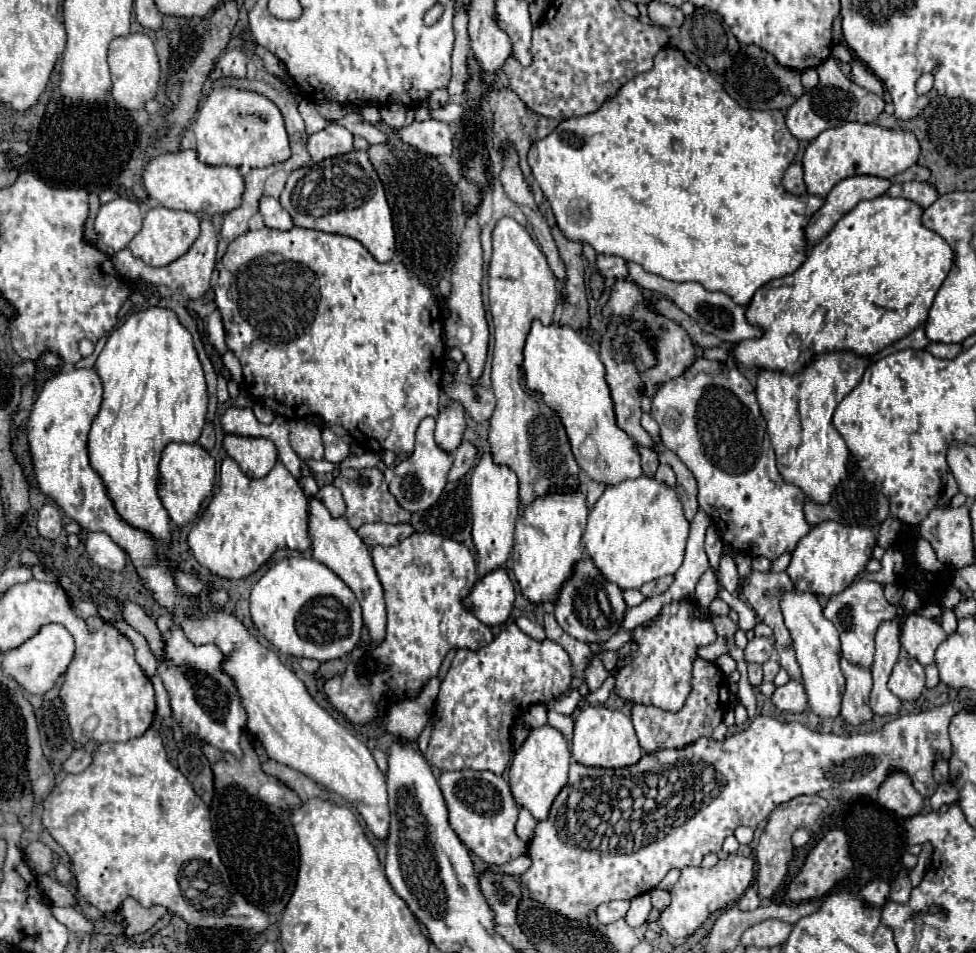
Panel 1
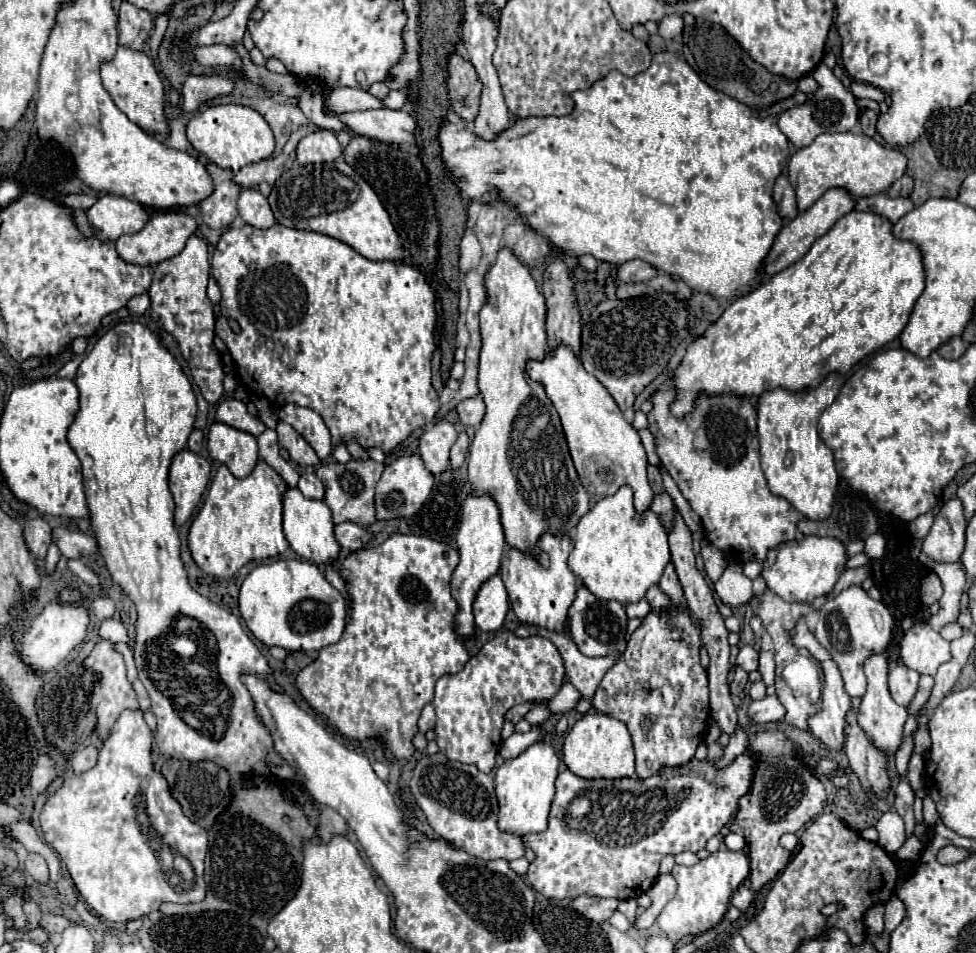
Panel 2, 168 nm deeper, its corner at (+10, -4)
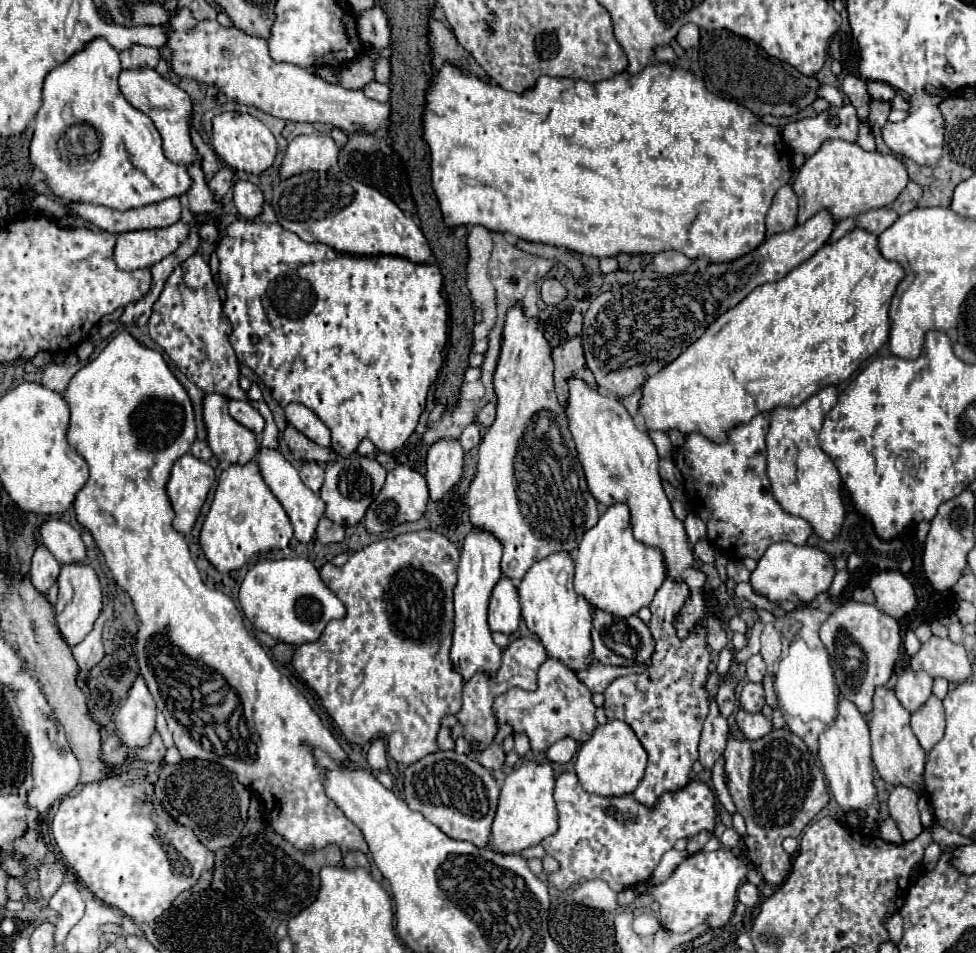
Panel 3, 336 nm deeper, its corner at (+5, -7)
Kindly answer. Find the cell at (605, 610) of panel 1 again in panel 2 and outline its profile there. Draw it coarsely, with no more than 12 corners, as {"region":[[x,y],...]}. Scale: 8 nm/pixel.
{"region":[[583,584],[567,632],[585,656],[623,654],[621,602],[595,598]]}

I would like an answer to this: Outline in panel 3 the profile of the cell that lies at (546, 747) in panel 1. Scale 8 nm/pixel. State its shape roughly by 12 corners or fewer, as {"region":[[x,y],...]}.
{"region":[[554,771],[504,779],[488,849],[518,855],[558,829]]}

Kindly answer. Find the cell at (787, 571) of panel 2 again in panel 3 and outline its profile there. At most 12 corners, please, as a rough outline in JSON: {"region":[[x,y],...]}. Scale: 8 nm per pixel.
{"region":[[772,543],[750,575],[772,603],[810,603],[836,575],[820,549]]}

